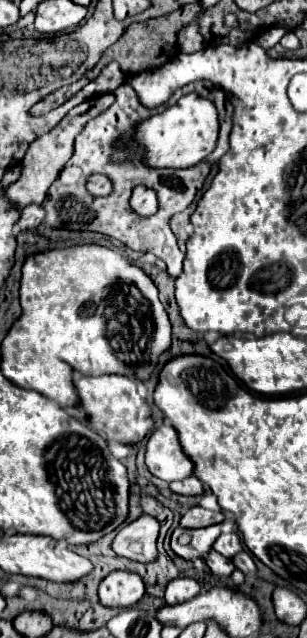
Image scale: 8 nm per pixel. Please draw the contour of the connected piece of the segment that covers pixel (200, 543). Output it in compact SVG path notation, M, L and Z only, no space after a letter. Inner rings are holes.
M214 524L210 528L198 528L198 530L188 530L178 526L172 534L172 550L184 560L202 558L210 552L212 544L220 534L222 534L222 524Z

